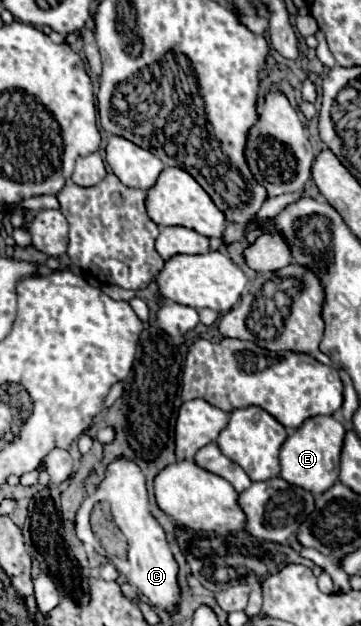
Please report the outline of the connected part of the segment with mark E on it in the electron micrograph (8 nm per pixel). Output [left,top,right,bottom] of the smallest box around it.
[281,417,345,495]

